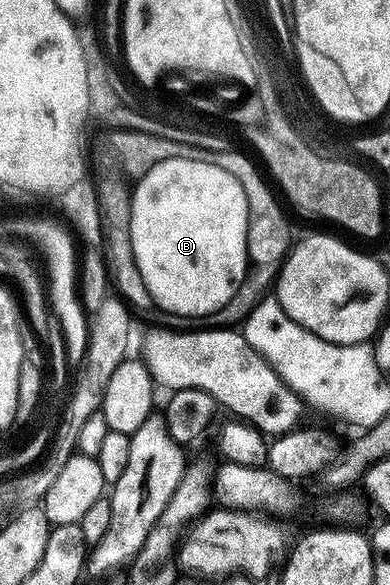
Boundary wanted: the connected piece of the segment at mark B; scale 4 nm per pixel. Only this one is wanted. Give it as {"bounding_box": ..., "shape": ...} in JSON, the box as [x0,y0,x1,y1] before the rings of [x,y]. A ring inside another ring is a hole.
{"bounding_box":[127,157,245,318],"shape":[[[172,157],[147,171],[145,180],[137,185],[135,204],[131,207],[131,215],[127,218],[128,248],[133,254],[135,263],[139,267],[139,275],[147,287],[147,291],[153,296],[153,305],[156,308],[166,309],[177,317],[202,317],[208,318],[210,314],[219,312],[228,300],[236,295],[240,287],[237,277],[241,277],[243,263],[245,261],[245,197],[241,197],[241,189],[233,185],[233,177],[225,177],[217,169],[209,169],[209,165],[196,165],[194,160],[186,157]]]}

